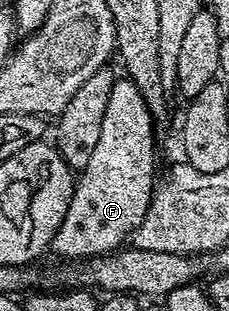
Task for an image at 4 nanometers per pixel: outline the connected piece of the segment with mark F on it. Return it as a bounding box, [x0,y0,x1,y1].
[55,77,157,261]

